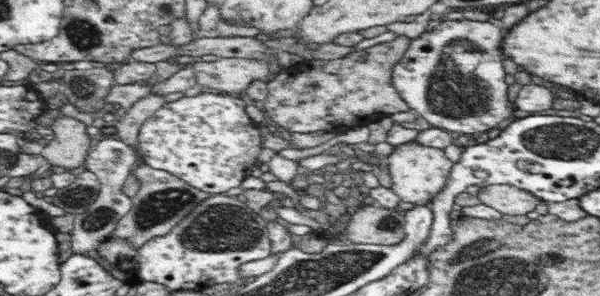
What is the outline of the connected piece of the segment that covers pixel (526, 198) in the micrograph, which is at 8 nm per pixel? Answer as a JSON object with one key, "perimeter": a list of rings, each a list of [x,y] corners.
{"perimeter":[[[491,185],[483,187],[477,193],[481,204],[489,206],[502,215],[524,216],[536,211],[541,199],[520,188],[509,185]]]}

